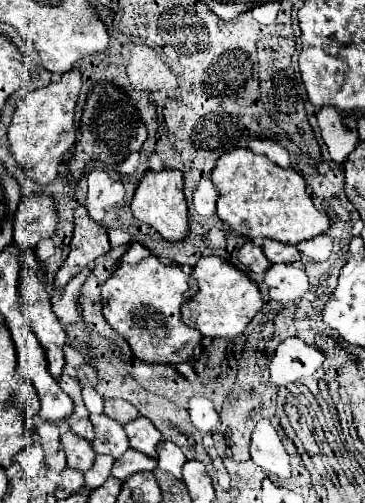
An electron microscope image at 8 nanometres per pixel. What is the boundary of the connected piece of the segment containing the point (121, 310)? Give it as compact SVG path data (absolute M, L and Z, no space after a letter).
M148 255L146 259L142 259L138 263L120 263L114 269L112 277L102 285L102 295L100 295L102 297L102 315L104 315L106 323L126 339L126 343L130 345L130 349L138 361L176 365L176 363L194 359L194 353L200 347L202 335L194 329L188 329L180 317L180 305L184 301L188 301L190 297L194 297L196 293L198 293L198 285L192 279L192 275L186 275L174 263L162 263L158 257Z

